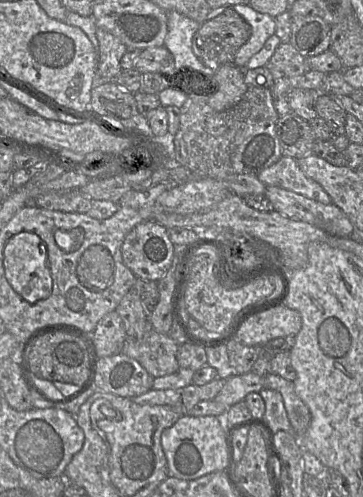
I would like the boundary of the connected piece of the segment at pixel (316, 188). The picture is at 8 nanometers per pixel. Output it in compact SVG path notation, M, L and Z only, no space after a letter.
M282 156L276 163L261 171L257 178L266 186L287 189L325 205L332 204L331 197L320 184L303 173L297 161L289 156Z

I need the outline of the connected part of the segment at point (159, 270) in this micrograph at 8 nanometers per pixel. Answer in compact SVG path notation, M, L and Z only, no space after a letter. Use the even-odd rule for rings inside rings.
M154 220L137 224L122 244L123 263L137 278L159 281L175 255L168 229Z

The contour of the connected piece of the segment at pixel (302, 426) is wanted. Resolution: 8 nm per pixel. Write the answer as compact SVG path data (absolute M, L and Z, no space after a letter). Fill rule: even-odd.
M268 373L264 376L264 388L276 390L282 395L292 431L296 436L302 436L310 425L311 413L308 406L296 394L293 381Z

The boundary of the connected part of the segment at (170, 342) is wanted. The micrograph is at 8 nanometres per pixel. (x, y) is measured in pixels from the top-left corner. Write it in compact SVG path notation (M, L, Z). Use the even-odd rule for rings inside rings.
M151 329L141 340L129 340L126 334L121 354L138 361L153 378L156 378L178 370L178 348L179 345L167 334Z

